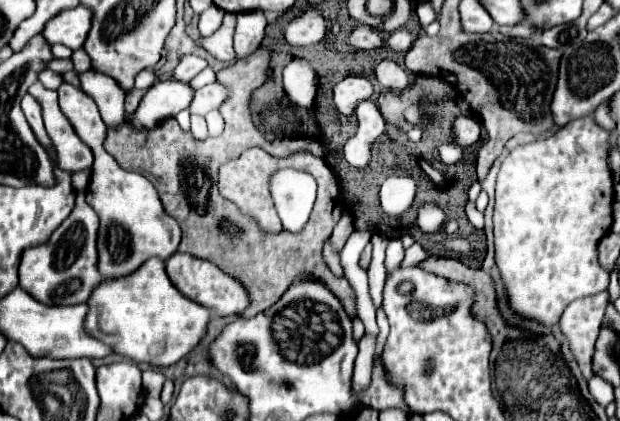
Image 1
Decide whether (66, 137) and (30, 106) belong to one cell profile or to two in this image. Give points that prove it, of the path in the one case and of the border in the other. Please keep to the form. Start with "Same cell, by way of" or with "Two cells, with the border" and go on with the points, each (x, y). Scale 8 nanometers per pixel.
Two cells, with the border (27, 94), (30, 94), (32, 97), (35, 97), (38, 100), (38, 103), (41, 107), (42, 119), (48, 137), (50, 137), (53, 146)

